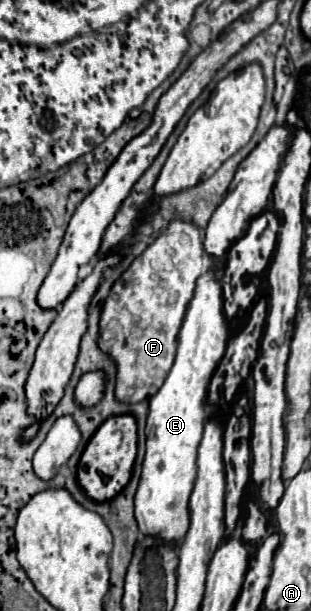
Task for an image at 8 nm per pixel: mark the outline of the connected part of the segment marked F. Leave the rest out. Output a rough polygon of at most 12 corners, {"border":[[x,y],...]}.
{"border":[[170,221],[104,301],[116,399],[166,379],[202,231]]}

